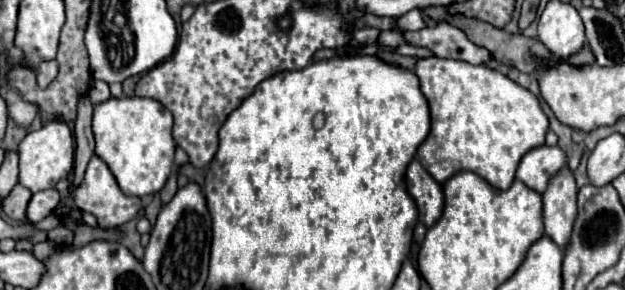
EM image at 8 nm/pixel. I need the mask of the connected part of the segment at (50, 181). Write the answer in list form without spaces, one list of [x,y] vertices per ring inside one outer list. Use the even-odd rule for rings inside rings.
[[[53,120],[45,124],[41,130],[29,132],[19,144],[19,184],[29,188],[31,192],[55,188],[55,184],[73,170],[73,134],[69,126],[61,120]]]

